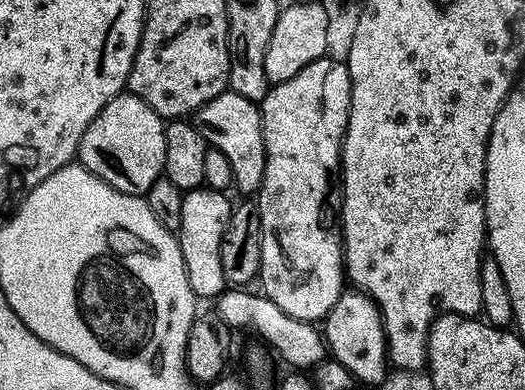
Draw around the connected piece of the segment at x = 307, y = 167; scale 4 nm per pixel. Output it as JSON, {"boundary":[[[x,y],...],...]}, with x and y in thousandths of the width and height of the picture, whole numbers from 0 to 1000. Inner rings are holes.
{"boundary":[[[623,141],[566,182],[558,203],[516,218],[497,264],[509,405],[501,477],[490,497],[501,595],[491,718],[501,721],[501,759],[528,777],[543,808],[558,808],[558,818],[613,826],[657,738],[653,613],[642,574],[642,528],[650,515],[642,467],[650,454],[650,385],[667,272],[669,205],[659,164],[651,154],[629,156]]]}

